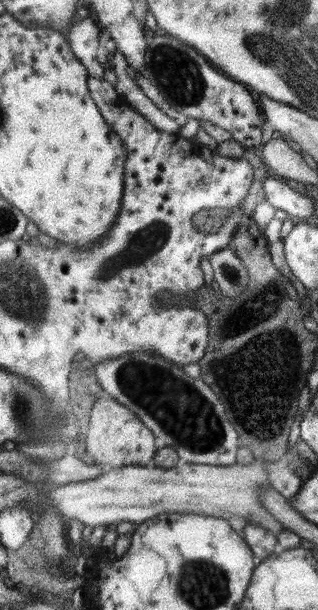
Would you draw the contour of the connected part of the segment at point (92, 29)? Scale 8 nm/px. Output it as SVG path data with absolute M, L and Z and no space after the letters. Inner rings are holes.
M89 17L73 23L66 32L73 54L85 66L90 77L105 78L105 66L97 60L99 46L99 28L97 22Z

